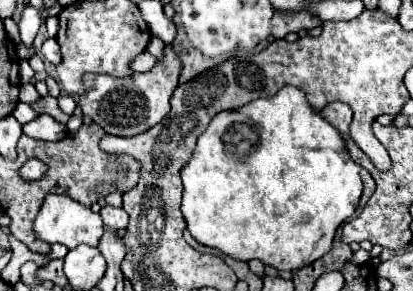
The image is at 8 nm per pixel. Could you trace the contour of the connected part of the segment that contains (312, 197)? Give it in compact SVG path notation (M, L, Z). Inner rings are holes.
M294 85L282 87L274 97L218 113L198 137L194 155L182 169L182 183L182 213L198 243L216 247L240 261L260 259L278 271L294 271L326 255L338 225L354 215L362 195L360 165L350 157L340 131Z

